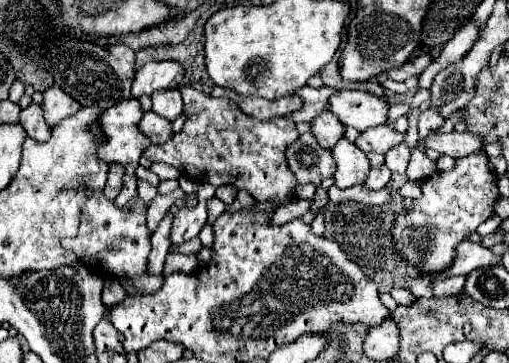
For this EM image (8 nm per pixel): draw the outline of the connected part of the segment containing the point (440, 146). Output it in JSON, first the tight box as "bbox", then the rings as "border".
{"bbox":[421,132,485,158],"border":[[[447,132],[447,134],[433,134],[427,138],[421,138],[425,148],[431,148],[439,154],[451,156],[451,158],[463,158],[473,154],[475,150],[481,150],[485,142],[471,134],[471,132]]]}

